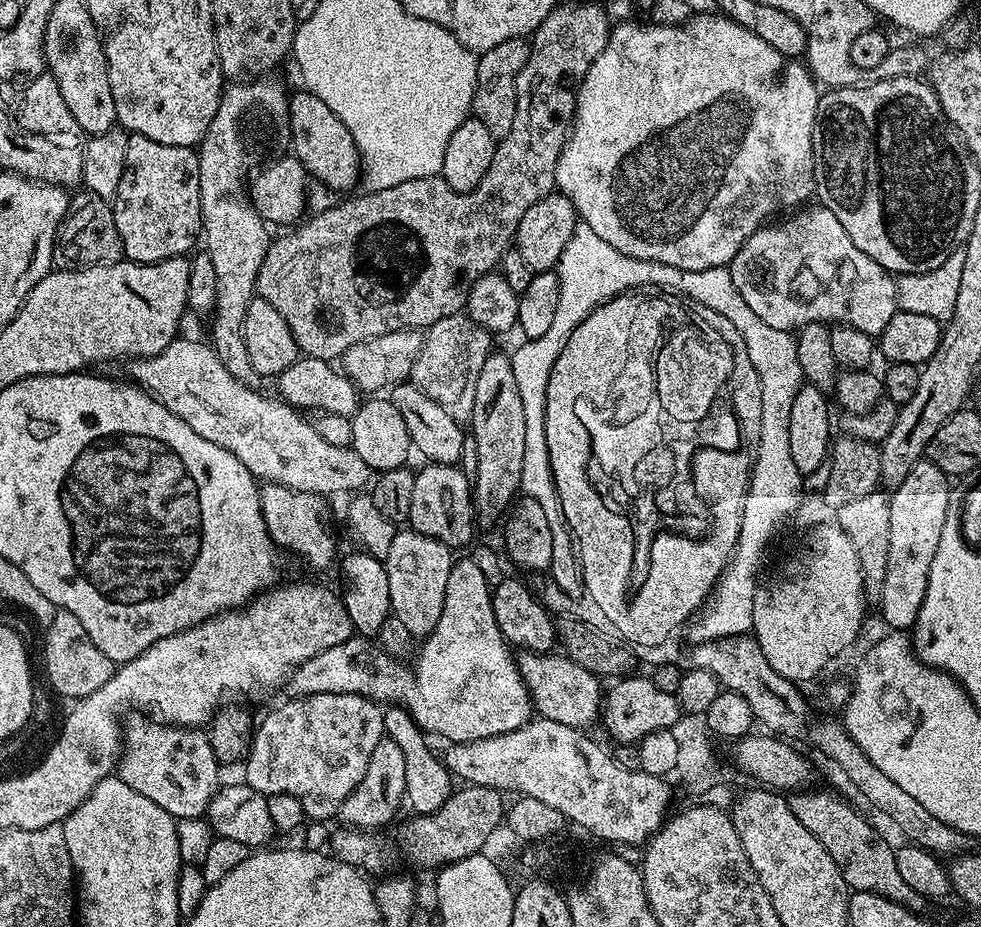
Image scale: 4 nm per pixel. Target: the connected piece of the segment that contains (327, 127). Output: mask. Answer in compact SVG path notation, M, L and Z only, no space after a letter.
M307 90L299 91L293 91L288 101L292 126L291 151L300 159L304 171L313 181L333 189L344 188L355 180L357 183L362 176L362 165L360 151L350 130L346 128L342 118L338 118L338 114L334 114L334 110L330 110L330 106L322 102L322 98Z

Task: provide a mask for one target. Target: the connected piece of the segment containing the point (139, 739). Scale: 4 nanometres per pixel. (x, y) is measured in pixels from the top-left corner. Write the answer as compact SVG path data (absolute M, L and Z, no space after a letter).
M132 710L122 720L122 751L118 775L130 790L138 790L150 798L154 806L162 806L166 814L177 820L201 818L221 787L221 761L216 759L208 741L207 731L165 724L151 716Z

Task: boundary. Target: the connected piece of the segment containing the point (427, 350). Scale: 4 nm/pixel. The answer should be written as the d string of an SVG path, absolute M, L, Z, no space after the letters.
M457 314L434 322L423 333L422 350L412 367L411 383L422 390L422 394L434 398L454 422L464 426L474 414L474 393L478 386L478 373L482 371L482 362L493 351L493 333L487 332L478 322L466 314Z

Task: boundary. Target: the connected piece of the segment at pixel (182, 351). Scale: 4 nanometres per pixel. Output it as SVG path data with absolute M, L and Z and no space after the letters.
M177 338L170 342L170 346L166 346L166 350L162 350L156 356L141 356L133 359L127 365L128 372L133 381L139 384L145 391L152 393L156 399L161 400L166 406L166 410L170 410L170 414L178 414L178 418L182 418L182 422L186 422L186 426L190 426L190 430L194 430L194 434L199 434L201 438L206 438L206 442L214 442L214 446L222 446L222 450L230 450L230 454L234 454L234 458L238 458L238 462L242 462L242 466L246 466L246 470L250 470L252 475L260 482L271 482L274 484L284 484L287 488L291 488L298 492L312 492L315 496L323 496L331 498L339 492L348 492L347 494L356 494L361 490L369 487L370 481L373 479L374 473L370 466L366 466L366 462L362 462L362 458L358 458L358 454L353 448L346 446L330 446L330 442L326 442L326 438L322 438L322 434L318 434L315 425L310 421L303 420L301 413L293 408L290 404L285 404L279 398L271 400L268 396L263 396L251 384L243 384L238 378L234 378L234 374L230 374L230 370L226 370L226 366L222 366L222 358L218 358L218 354L212 349L211 343L200 340L183 340Z

